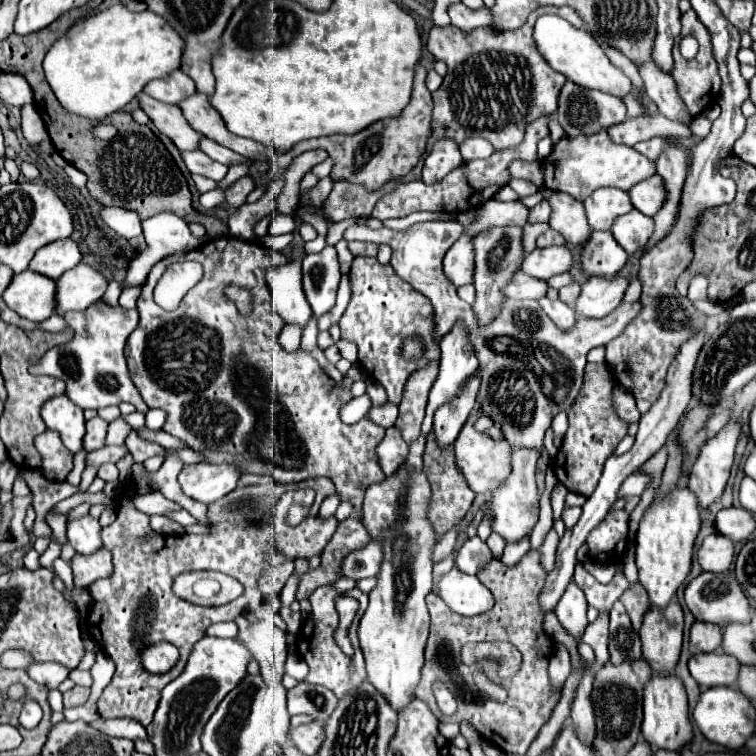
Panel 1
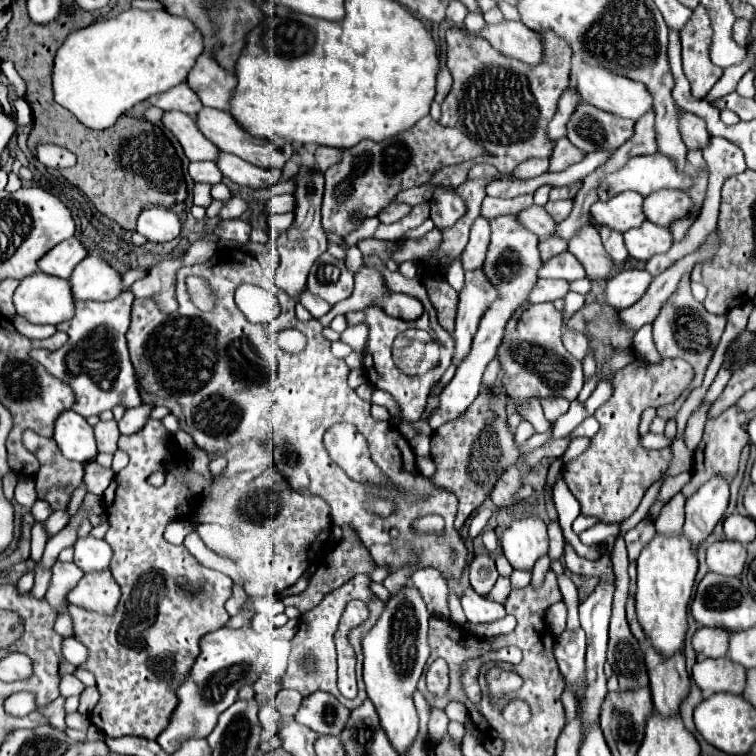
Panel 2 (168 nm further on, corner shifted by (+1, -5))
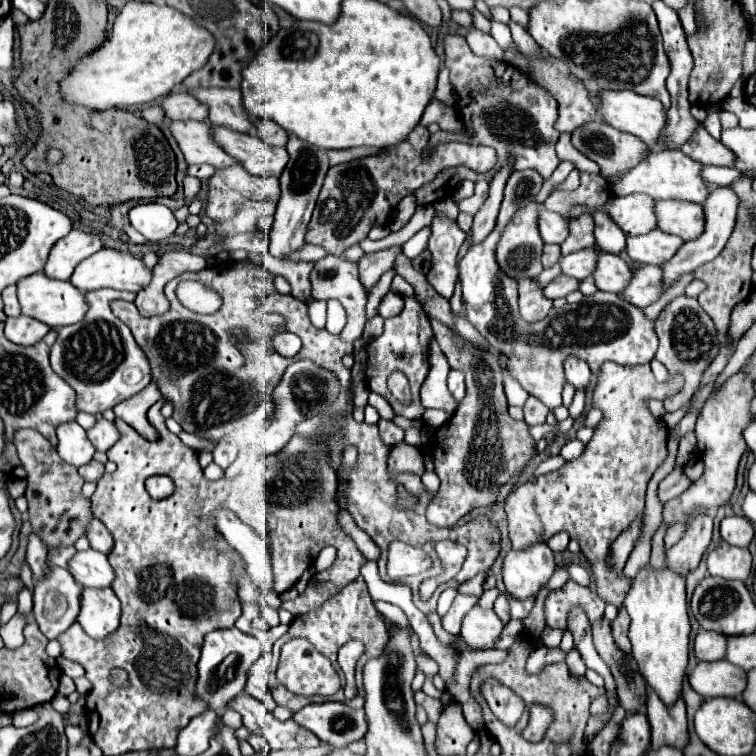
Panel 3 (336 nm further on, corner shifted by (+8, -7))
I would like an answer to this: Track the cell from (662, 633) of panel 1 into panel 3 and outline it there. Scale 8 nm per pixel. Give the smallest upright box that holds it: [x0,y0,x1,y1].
[646,690,688,748]

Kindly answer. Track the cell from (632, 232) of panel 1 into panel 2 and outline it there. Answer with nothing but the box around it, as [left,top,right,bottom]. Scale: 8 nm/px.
[623,222,673,262]

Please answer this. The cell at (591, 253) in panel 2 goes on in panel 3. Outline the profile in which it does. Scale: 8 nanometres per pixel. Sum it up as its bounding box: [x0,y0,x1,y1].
[592,254,632,292]

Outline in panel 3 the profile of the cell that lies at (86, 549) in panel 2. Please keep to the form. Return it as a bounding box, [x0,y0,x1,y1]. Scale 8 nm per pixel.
[68,548,114,588]

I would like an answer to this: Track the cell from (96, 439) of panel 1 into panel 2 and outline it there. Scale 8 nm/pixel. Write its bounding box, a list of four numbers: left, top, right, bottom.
[95,420,121,454]

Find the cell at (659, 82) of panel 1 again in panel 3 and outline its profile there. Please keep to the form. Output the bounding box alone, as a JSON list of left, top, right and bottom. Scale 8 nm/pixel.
[680,124,734,166]

